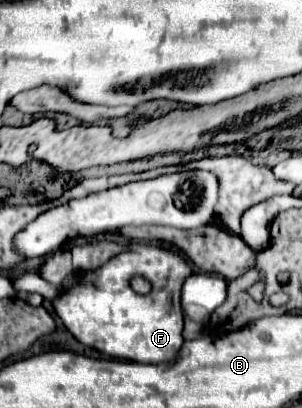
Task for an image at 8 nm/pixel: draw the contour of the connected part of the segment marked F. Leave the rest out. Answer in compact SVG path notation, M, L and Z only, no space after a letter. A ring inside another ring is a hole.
M129 242L125 250L105 262L105 266L93 272L79 272L75 284L53 300L53 308L65 328L89 348L111 358L141 364L169 362L183 346L181 286L189 274L193 274L193 268L181 250L173 246ZM135 274L151 282L153 290L147 296L131 290L129 280Z

